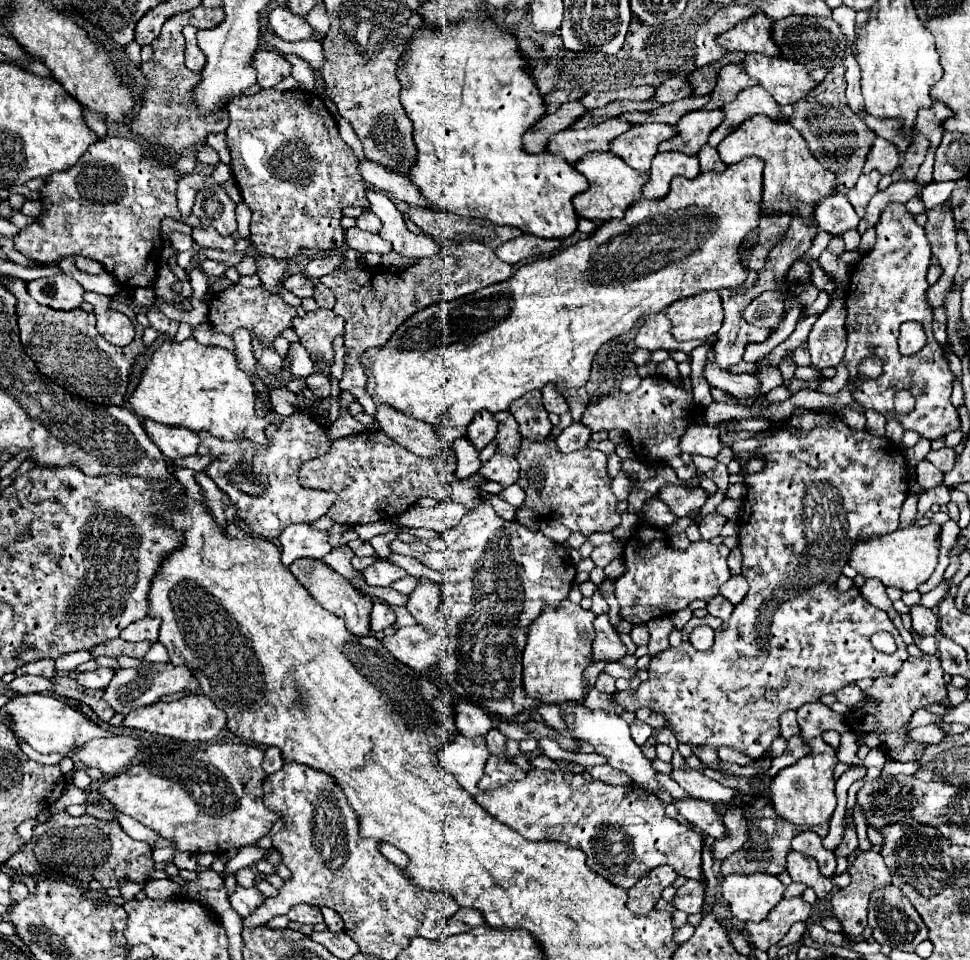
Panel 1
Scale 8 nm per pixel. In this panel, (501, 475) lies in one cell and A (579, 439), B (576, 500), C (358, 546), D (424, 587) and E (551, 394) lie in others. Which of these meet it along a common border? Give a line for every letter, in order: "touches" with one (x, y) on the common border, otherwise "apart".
A: apart
B: touches (519, 470)
C: apart
D: apart
E: apart

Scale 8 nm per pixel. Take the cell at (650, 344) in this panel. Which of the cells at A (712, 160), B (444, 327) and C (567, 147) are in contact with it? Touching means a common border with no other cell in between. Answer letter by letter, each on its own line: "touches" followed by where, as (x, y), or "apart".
A: apart
B: touches (652, 314)
C: apart

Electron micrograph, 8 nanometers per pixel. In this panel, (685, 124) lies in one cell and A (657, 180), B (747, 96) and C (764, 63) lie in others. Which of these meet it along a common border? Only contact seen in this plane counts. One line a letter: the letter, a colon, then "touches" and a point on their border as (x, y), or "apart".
A: touches (678, 151)
B: touches (717, 126)
C: apart

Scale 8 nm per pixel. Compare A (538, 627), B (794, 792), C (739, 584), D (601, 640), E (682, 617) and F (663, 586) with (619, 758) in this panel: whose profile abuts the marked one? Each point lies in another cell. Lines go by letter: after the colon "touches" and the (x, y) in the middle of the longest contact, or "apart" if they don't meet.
A: touches (569, 699)
B: apart
C: apart
D: apart
E: apart
F: apart

